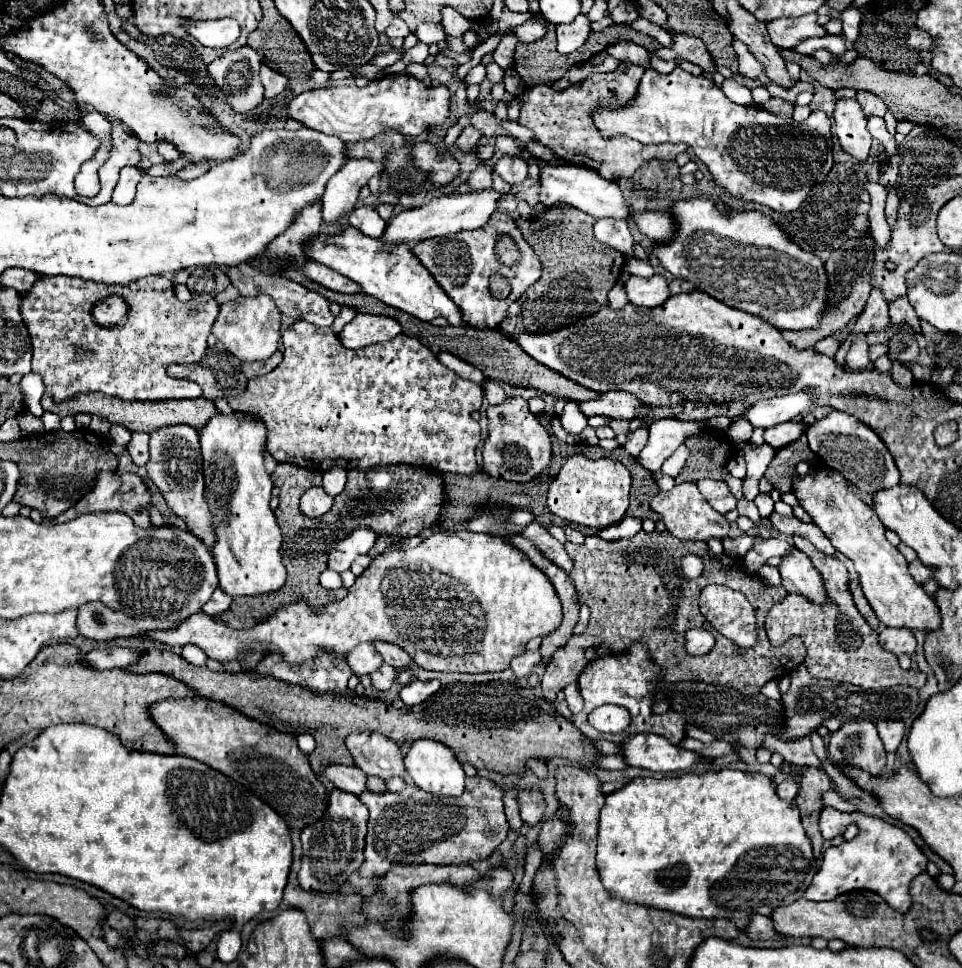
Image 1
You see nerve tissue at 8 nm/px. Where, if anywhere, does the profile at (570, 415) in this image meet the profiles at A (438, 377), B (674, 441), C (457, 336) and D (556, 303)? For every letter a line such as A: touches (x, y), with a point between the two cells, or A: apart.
A: apart
B: apart
C: touches (573, 400)
D: apart

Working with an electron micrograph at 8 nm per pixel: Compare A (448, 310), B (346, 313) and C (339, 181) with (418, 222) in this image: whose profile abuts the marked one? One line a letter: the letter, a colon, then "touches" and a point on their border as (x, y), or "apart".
A: touches (392, 246)
B: apart
C: apart

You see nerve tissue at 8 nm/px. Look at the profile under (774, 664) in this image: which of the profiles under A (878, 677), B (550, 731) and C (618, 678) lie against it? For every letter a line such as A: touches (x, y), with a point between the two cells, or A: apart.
A: touches (788, 637)
B: touches (546, 698)
C: touches (648, 652)

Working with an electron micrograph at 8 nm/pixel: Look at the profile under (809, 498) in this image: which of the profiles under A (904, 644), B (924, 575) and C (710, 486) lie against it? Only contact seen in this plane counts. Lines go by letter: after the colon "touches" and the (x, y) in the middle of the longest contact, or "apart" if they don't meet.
A: touches (899, 628)
B: touches (912, 576)
C: apart

